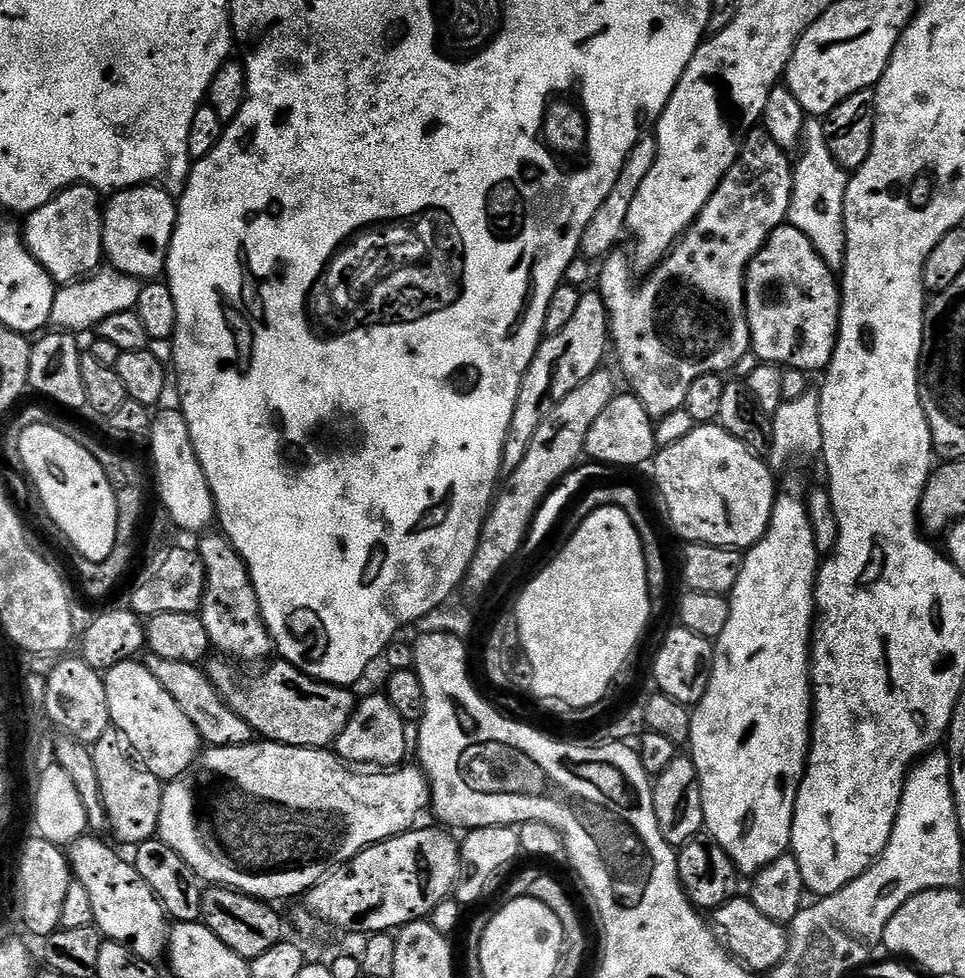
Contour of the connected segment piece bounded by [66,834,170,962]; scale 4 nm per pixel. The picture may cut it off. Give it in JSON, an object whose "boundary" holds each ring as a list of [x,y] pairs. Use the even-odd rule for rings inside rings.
{"boundary":[[[96,834],[81,836],[67,849],[66,855],[74,879],[86,886],[94,906],[94,927],[101,937],[126,944],[138,958],[163,961],[168,950],[170,920],[154,890],[142,882],[142,874],[138,874],[135,863],[128,861],[127,864],[104,838]]]}

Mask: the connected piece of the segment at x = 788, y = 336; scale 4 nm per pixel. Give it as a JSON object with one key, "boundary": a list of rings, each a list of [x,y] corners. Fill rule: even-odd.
{"boundary":[[[786,222],[782,227],[776,228],[774,234],[770,234],[762,250],[758,250],[744,272],[744,306],[750,326],[751,351],[758,354],[761,362],[777,366],[791,365],[793,369],[807,374],[820,374],[827,369],[836,349],[836,336],[840,333],[842,303],[837,277],[835,280],[832,276],[835,276],[833,269],[822,262],[810,238],[806,238],[802,230]]]}

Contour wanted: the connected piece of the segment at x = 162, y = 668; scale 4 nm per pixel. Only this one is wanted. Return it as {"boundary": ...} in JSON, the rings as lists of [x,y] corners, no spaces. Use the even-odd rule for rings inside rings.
{"boundary":[[[153,655],[147,657],[146,663],[150,674],[154,674],[154,678],[158,678],[158,682],[162,682],[162,686],[168,691],[170,698],[174,698],[174,702],[178,702],[178,706],[182,706],[182,714],[186,714],[186,718],[190,718],[190,722],[194,722],[194,730],[198,730],[200,739],[205,745],[214,748],[229,748],[239,744],[253,743],[252,728],[241,716],[234,714],[234,710],[225,706],[218,690],[208,680],[203,667],[186,662],[166,662],[166,658],[158,658]]]}

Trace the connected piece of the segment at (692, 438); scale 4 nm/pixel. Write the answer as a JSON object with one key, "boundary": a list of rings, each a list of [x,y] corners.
{"boundary":[[[719,423],[697,424],[686,438],[682,438],[682,442],[660,448],[650,468],[656,471],[656,488],[668,507],[668,520],[684,542],[747,550],[767,534],[778,495],[777,477],[757,453],[738,442],[738,438],[731,436]]]}

